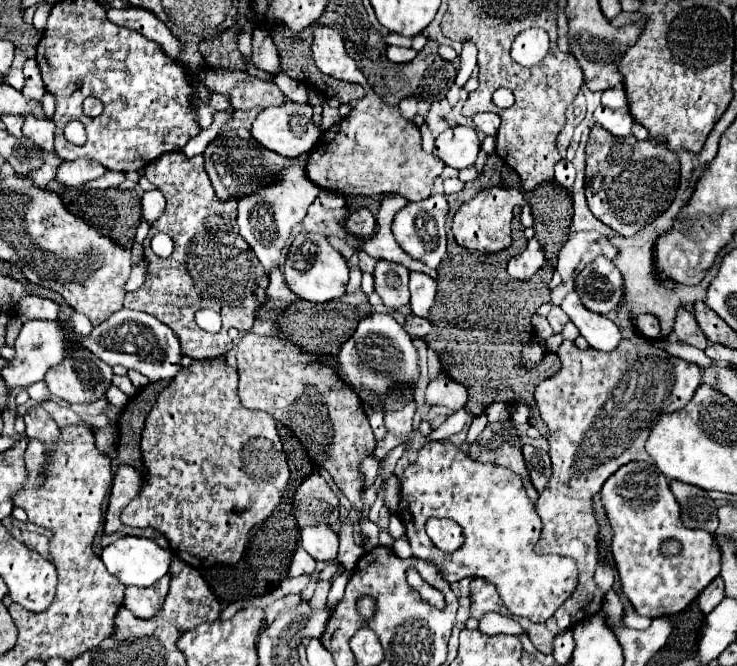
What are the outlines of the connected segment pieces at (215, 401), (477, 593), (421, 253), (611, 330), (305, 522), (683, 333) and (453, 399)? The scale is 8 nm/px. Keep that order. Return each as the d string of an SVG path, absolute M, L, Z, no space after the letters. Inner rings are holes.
M193 360L161 390L141 434L145 468L141 492L121 512L125 526L155 528L167 536L173 554L197 570L217 562L237 564L251 528L273 512L289 482L289 466L275 420L263 410L249 410L241 404L237 380L237 370L225 360Z
M473 578L471 580L471 616L481 620L481 616L487 612L499 612L499 614L511 616L511 612L507 612L507 608L501 604L497 590L489 582L481 578Z
M433 194L421 202L405 204L393 218L391 230L397 244L413 258L425 262L431 268L437 268L445 256L445 216L447 216L447 198L445 194Z
M569 292L559 306L579 328L579 334L587 340L589 348L607 352L617 348L617 344L621 342L619 326L605 316L593 316L593 312L585 312L585 308L581 308L581 298L577 296L577 292Z
M309 474L293 496L293 512L299 528L339 522L339 500L321 474Z
M681 310L677 312L677 320L675 320L675 336L685 342L685 344L691 344L695 348L701 348L705 350L707 348L707 340L705 340L705 334L701 332L701 328L695 324L695 318L689 310Z
M439 372L439 378L429 384L427 394L425 394L425 402L429 406L441 404L441 406L455 408L455 410L463 408L465 400L467 400L465 388L461 388L461 384L449 380L449 376L445 376L445 372Z

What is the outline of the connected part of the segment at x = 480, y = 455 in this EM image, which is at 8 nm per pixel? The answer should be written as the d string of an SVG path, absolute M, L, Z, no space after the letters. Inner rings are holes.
M507 418L505 422L487 424L487 428L481 432L481 436L471 444L469 456L479 462L493 462L493 464L505 466L505 468L513 470L515 474L519 474L531 502L535 502L539 494L529 480L527 466L525 466L523 454L521 454L519 436L509 428L513 428L511 418Z

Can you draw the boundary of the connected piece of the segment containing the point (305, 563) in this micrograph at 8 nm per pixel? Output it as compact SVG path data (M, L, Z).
M297 548L297 552L293 554L291 558L291 564L289 564L289 577L298 577L301 575L310 575L313 570L316 569L316 561L303 550L303 548Z

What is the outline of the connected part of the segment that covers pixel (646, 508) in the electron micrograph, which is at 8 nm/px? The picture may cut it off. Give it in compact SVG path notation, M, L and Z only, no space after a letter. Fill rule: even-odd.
M629 462L621 466L603 484L601 500L613 528L611 566L619 572L623 594L631 600L637 614L647 618L679 614L721 574L721 550L713 534L691 530L681 522L679 502L655 464ZM665 540L677 540L681 544L679 554L661 554Z

